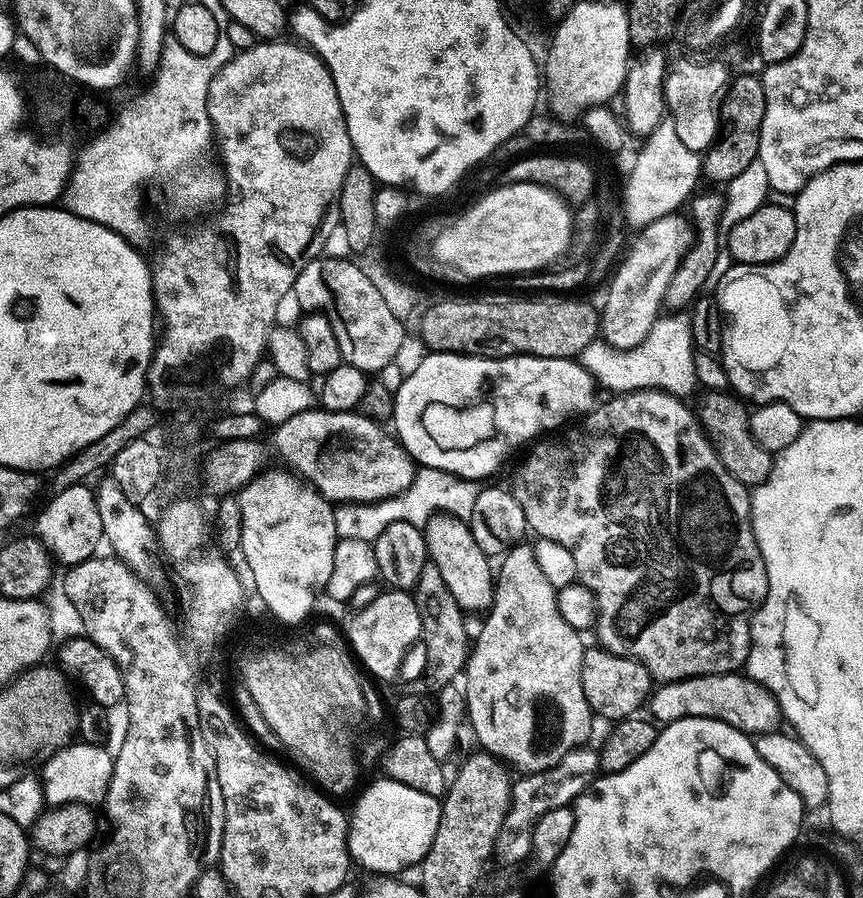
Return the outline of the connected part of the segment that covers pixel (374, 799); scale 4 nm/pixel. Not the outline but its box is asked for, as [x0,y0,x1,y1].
[348,778,441,878]

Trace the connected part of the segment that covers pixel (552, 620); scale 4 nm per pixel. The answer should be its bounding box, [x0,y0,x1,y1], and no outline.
[462,543,594,774]

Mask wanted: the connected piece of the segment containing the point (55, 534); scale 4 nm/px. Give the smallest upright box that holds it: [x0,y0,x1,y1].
[34,483,104,566]

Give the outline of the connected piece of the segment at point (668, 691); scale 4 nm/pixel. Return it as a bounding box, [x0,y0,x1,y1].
[648,673,779,736]

